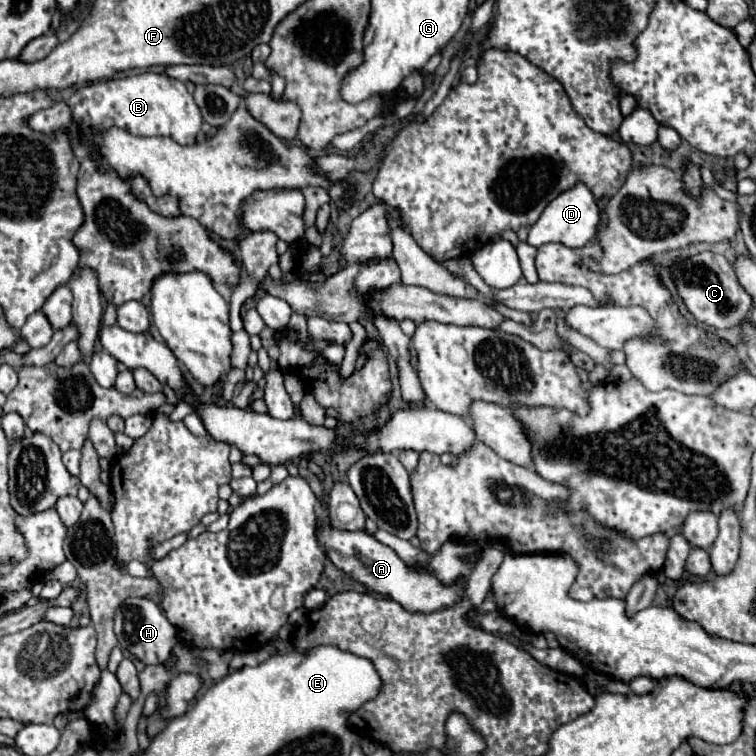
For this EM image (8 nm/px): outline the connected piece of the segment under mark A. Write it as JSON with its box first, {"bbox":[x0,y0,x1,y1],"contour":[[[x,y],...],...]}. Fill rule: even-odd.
{"bbox":[317,507,467,615],"contour":[[[325,507],[321,509],[317,533],[319,533],[319,541],[325,545],[327,557],[331,559],[331,563],[335,567],[345,571],[353,581],[365,585],[367,589],[391,597],[393,601],[397,601],[399,605],[403,605],[411,613],[425,613],[427,615],[427,613],[443,611],[443,609],[449,609],[465,599],[465,593],[463,593],[467,589],[465,579],[457,579],[455,583],[445,585],[437,579],[435,573],[427,571],[425,567],[407,565],[391,547],[379,543],[373,535],[369,535],[365,531],[339,531],[339,529],[329,527]],[[345,551],[365,551],[365,555],[351,559],[351,557],[345,557]]]}

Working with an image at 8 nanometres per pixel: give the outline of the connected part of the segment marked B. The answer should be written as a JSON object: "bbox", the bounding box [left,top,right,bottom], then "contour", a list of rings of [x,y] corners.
{"bbox":[67,73,203,145],"contour":[[[141,73],[123,79],[107,79],[89,87],[77,89],[67,105],[73,111],[75,119],[83,119],[87,125],[95,127],[121,127],[133,135],[161,135],[171,137],[177,143],[191,145],[201,129],[203,117],[199,113],[193,95],[187,87],[161,73]]]}

